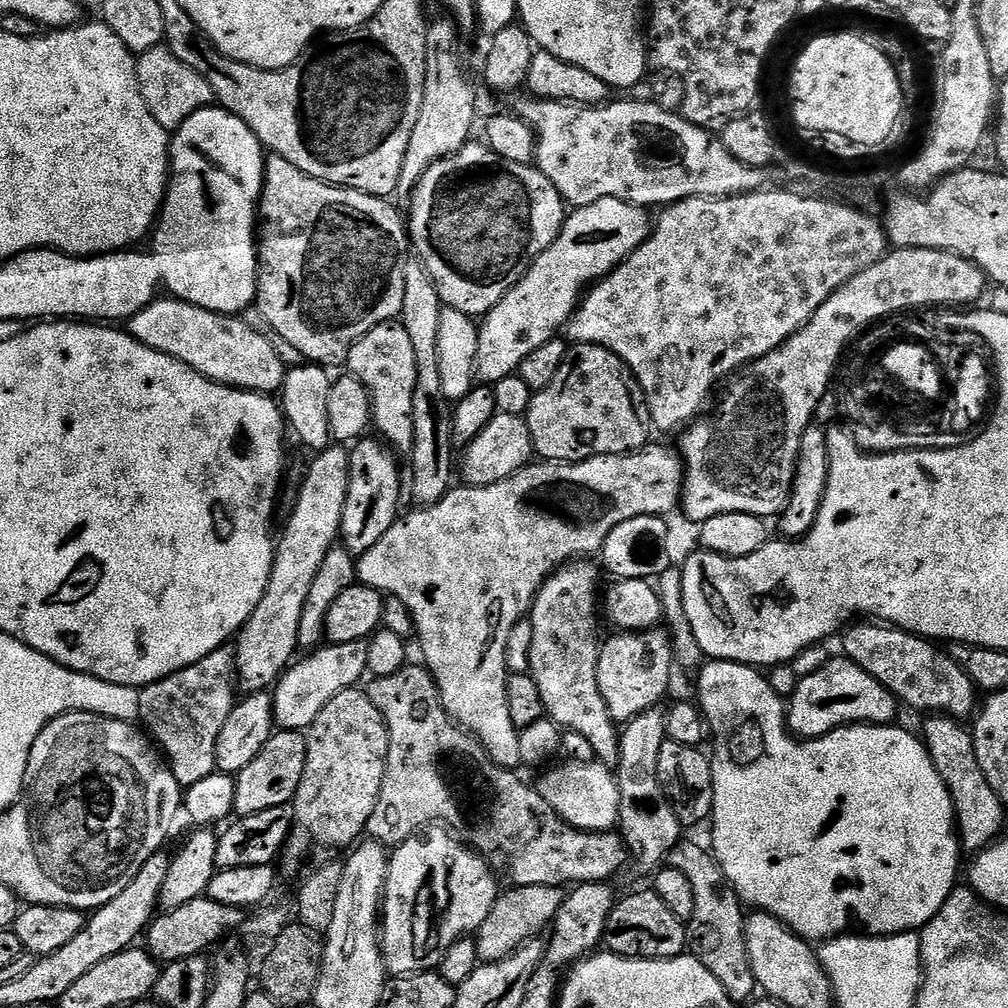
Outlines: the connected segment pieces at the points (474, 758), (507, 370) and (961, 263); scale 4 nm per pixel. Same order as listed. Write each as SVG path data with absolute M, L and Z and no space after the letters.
M415 662L409 663L402 670L398 670L398 674L390 674L389 676L375 677L371 682L372 685L366 688L370 702L374 702L374 706L382 714L382 718L388 727L388 761L386 762L386 770L384 771L384 781L382 782L382 790L380 797L376 803L374 814L370 818L366 829L367 835L371 839L377 840L379 844L385 846L395 846L403 844L404 841L415 836L417 832L436 825L447 826L459 839L463 840L473 852L484 857L493 869L505 872L512 879L511 883L517 888L525 888L526 886L554 886L560 888L567 886L575 886L577 884L598 884L601 882L611 881L612 875L623 866L624 863L629 863L630 849L623 836L619 831L609 830L607 832L584 832L580 828L572 828L561 818L556 811L550 806L550 802L546 802L546 798L542 798L542 794L535 787L532 788L528 784L523 784L516 777L517 773L510 768L503 768L492 761L490 754L484 749L483 742L478 737L467 732L465 728L460 727L448 712L444 709L444 703L440 697L440 691L436 685L435 678L428 671L427 667L418 665Z
M602 198L598 202L590 202L590 206L582 206L575 209L565 219L564 229L558 234L558 238L533 262L530 270L523 276L522 279L502 298L502 302L498 302L498 306L494 306L489 310L487 316L483 317L480 329L480 346L478 348L478 358L476 359L476 375L485 385L491 386L497 384L502 378L519 373L520 364L527 356L534 354L534 350L538 350L538 346L546 346L546 342L557 339L561 335L562 329L571 320L576 309L579 308L581 299L585 291L597 282L609 276L616 267L622 263L630 254L634 254L634 250L638 250L638 246L642 246L642 242L646 242L646 238L652 232L654 220L650 215L649 209L641 208L639 204L631 204L625 200L618 198Z
M897 248L889 251L874 266L862 270L854 278L850 278L850 282L843 284L816 311L808 325L791 336L782 347L775 348L753 364L746 364L739 372L732 373L723 385L724 393L723 388L719 393L720 401L719 396L715 401L716 409L715 404L711 409L712 416L701 415L678 436L678 452L686 465L682 509L693 520L693 525L699 526L718 514L731 512L765 518L779 517L792 493L802 434L813 423L816 407L830 391L831 384L828 383L832 380L832 371L835 370L844 347L852 339L855 341L863 328L871 329L877 322L892 318L888 316L895 312L904 312L907 308L924 308L927 304L972 304L983 294L984 284L986 285L984 271L966 258L955 256L953 252Z

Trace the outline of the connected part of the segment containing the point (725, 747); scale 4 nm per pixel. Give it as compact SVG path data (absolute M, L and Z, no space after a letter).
M712 660L705 663L698 672L698 675L700 675L700 700L698 699L698 707L704 713L709 729L714 733L714 740L716 736L716 753L711 753L710 756L712 761L712 781L714 782L714 798L712 799L712 814L710 817L710 825L712 824L712 844L710 843L710 848L716 857L716 861L719 862L720 868L726 874L726 878L732 883L732 889L739 894L741 901L749 909L768 912L771 916L778 917L789 930L809 942L817 942L816 940L827 942L835 937L845 935L849 931L848 923L851 922L852 916L856 916L857 922L864 927L861 929L869 936L897 936L900 932L923 930L934 918L934 914L938 914L938 910L942 910L946 898L950 898L952 891L958 887L956 875L960 872L960 856L962 857L962 845L956 826L956 811L952 805L948 788L942 782L942 778L930 758L923 739L917 733L915 736L914 733L907 732L904 728L896 728L897 726L889 726L887 724L849 724L843 728L836 728L833 732L826 733L825 736L819 736L816 740L799 740L792 735L786 723L785 701L772 689L769 677L765 674L763 676L760 672L763 671L757 670L751 664L736 664L732 660Z

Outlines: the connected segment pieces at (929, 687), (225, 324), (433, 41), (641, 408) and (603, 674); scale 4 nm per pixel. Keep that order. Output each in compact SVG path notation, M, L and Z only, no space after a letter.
M883 622L853 623L843 629L843 636L843 655L858 666L862 666L862 670L866 670L866 674L878 678L878 682L882 682L882 686L886 686L886 690L890 690L896 695L897 701L901 705L909 704L910 707L924 712L923 714L943 714L957 718L965 718L964 716L968 715L971 717L977 711L978 689L972 683L972 679L965 674L962 666L958 666L958 662L952 660L947 651L939 652L936 649L939 647L925 637L913 636L912 633L905 632L902 628L893 628Z
M157 298L127 321L126 331L138 342L150 346L150 350L170 354L206 378L230 388L276 394L284 387L286 363L279 350L244 318L223 316L184 300Z
M433 19L428 26L426 34L426 86L422 98L422 110L418 114L418 122L414 126L414 134L410 134L410 146L406 146L406 162L402 162L402 178L399 191L404 194L411 193L418 186L432 165L437 164L445 156L452 156L462 150L469 143L472 132L472 123L476 120L476 88L468 77L468 68L464 65L464 48L460 45L460 32L457 21Z
M578 344L562 362L554 382L544 392L537 392L530 402L526 417L532 435L535 455L544 462L576 464L595 456L627 456L649 443L648 428L652 415L644 391L636 376L624 365L622 358L597 344Z
M664 630L647 632L615 633L603 641L598 658L598 690L606 698L606 708L613 720L627 722L638 718L643 712L653 711L656 704L668 692L668 683L672 680L674 657L672 655L672 637Z

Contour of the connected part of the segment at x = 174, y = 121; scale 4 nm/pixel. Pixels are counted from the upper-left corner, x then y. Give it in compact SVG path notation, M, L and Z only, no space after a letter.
M166 46L139 53L136 77L150 114L154 114L160 125L169 130L180 128L190 114L209 107L214 100L210 82L206 82L198 70L190 70L190 66L186 66L186 62L182 62L182 58L178 58Z

